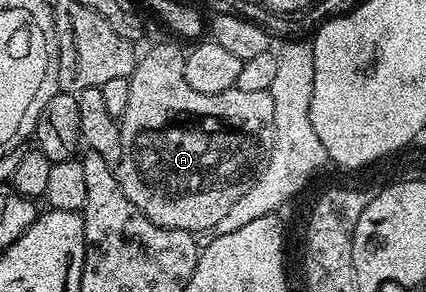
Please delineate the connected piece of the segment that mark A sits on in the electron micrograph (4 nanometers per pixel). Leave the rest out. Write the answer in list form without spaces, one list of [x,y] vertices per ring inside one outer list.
[[[154,45],[143,57],[141,54],[137,58],[134,73],[129,77],[128,107],[120,119],[122,158],[116,166],[116,172],[124,195],[128,195],[128,199],[132,199],[132,203],[136,203],[138,210],[149,221],[165,229],[179,229],[185,233],[201,235],[205,229],[206,232],[214,230],[216,223],[220,223],[220,218],[229,211],[232,203],[236,203],[236,199],[240,199],[240,195],[244,195],[244,191],[248,191],[248,187],[252,187],[252,183],[262,174],[262,168],[268,163],[274,142],[274,112],[270,91],[240,91],[233,88],[228,91],[220,91],[216,95],[204,95],[204,91],[192,91],[192,87],[188,87],[188,79],[184,79],[185,62],[186,53],[178,45]]]

